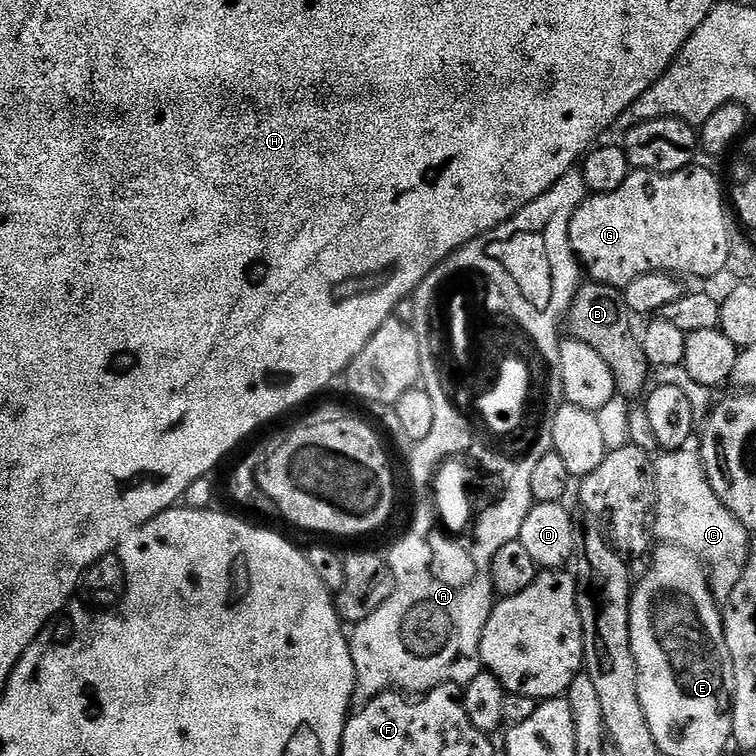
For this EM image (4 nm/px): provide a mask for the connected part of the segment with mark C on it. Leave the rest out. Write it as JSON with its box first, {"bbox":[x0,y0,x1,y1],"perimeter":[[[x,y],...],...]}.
{"bbox":[654,446,750,602],"perimeter":[[[685,446],[665,451],[664,456],[657,455],[654,460],[656,470],[656,527],[654,536],[657,541],[684,548],[704,565],[708,573],[708,583],[712,585],[712,594],[717,601],[727,602],[734,586],[742,578],[748,565],[750,533],[730,510],[714,494],[710,478],[704,464],[700,461],[699,451]]]}

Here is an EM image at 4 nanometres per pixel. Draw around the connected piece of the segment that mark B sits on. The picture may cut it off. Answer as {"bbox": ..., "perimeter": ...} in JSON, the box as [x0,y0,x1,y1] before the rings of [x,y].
{"bbox":[567,282,652,402],"perimeter":[[[588,282],[581,285],[572,305],[567,312],[567,332],[573,339],[585,342],[588,346],[598,350],[602,360],[610,366],[611,373],[615,376],[617,395],[628,402],[634,402],[640,394],[647,391],[648,376],[652,374],[652,367],[642,350],[639,335],[632,332],[630,322],[632,314],[625,306],[621,291],[612,285]]]}

